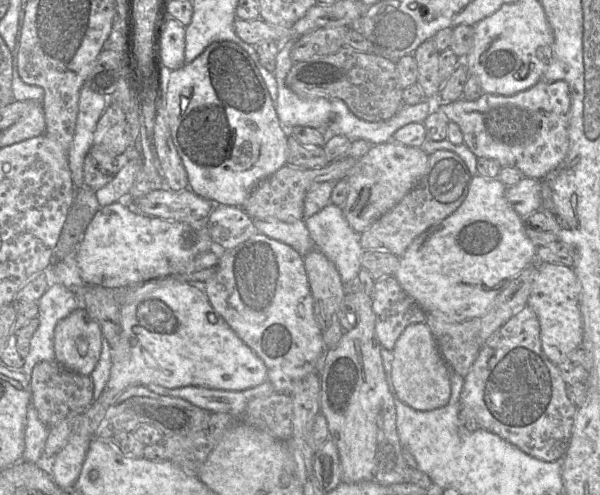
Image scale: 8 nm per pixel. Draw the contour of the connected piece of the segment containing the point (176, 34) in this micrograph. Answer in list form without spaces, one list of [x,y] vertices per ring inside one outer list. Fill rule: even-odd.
[[[170,17],[161,38],[161,55],[163,64],[169,70],[183,67],[185,62],[185,31],[179,21]]]

